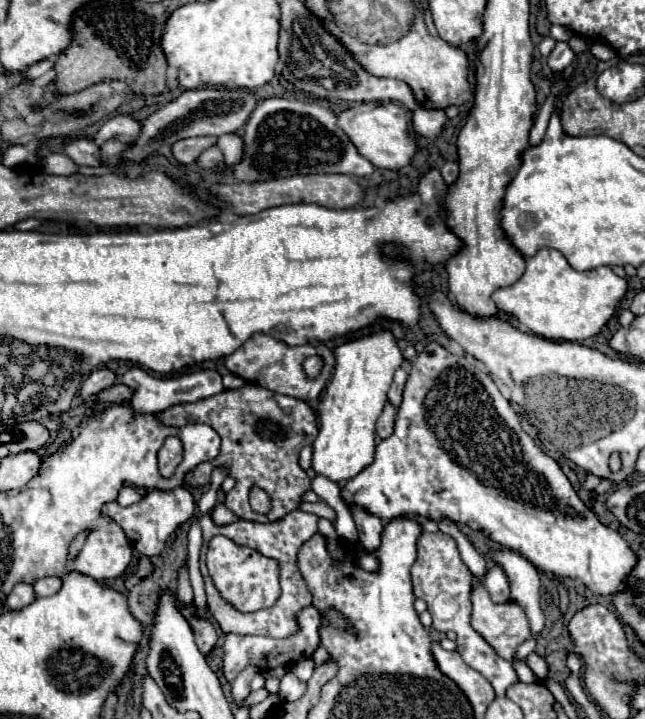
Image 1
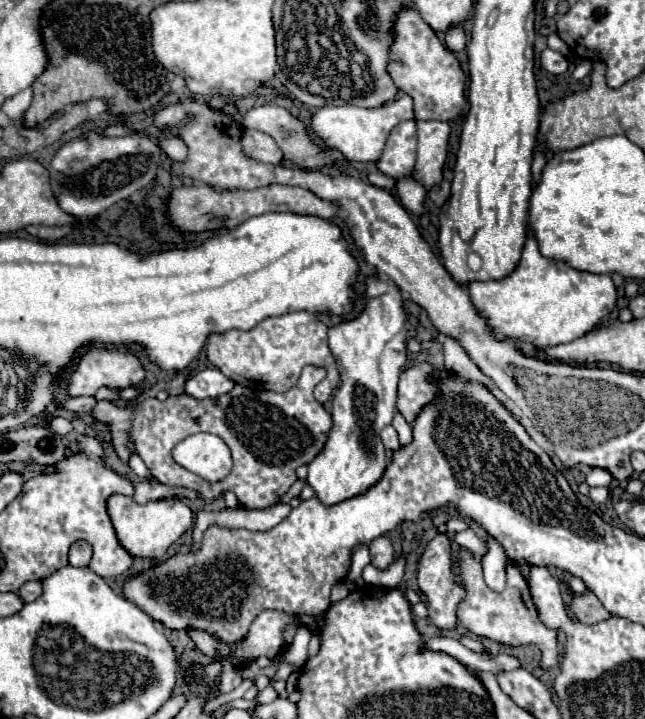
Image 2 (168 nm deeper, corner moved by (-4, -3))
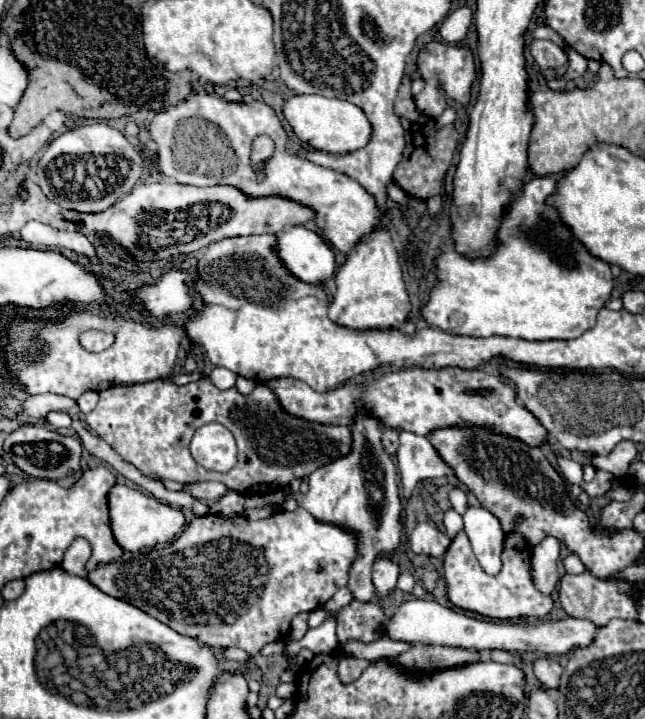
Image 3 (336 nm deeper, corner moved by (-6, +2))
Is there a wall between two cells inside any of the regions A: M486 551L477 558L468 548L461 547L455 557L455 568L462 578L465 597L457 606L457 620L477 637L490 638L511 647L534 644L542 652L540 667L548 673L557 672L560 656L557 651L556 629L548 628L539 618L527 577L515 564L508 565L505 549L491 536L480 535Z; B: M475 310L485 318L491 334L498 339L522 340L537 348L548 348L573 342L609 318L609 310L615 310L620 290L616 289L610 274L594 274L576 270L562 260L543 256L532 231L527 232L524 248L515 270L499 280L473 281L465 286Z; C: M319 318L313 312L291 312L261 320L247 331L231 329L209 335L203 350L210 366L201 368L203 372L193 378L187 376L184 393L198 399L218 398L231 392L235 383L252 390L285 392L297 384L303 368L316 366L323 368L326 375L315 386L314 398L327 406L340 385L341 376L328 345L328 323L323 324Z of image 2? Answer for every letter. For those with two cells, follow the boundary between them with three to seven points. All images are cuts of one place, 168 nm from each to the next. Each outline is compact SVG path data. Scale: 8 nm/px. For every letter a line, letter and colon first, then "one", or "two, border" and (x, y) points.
A: two, border (479, 558), (484, 582), (495, 591), (500, 591), (504, 587), (505, 569), (508, 565)
B: one
C: two, border (210, 366), (215, 366), (236, 382)

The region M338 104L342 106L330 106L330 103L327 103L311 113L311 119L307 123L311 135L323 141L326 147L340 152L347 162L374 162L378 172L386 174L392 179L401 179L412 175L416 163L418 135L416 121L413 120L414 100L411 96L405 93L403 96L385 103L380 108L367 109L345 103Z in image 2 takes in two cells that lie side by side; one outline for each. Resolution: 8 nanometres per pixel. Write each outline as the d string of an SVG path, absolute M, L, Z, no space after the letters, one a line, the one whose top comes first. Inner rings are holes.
M407 93L394 98L380 108L367 109L345 103L338 104L342 106L330 106L330 103L327 103L312 112L307 125L311 135L323 141L326 147L340 152L347 162L375 162L381 156L391 130L402 121L414 119L414 100Z
M416 121L400 122L391 130L381 156L374 162L377 171L392 179L412 175L417 148Z

